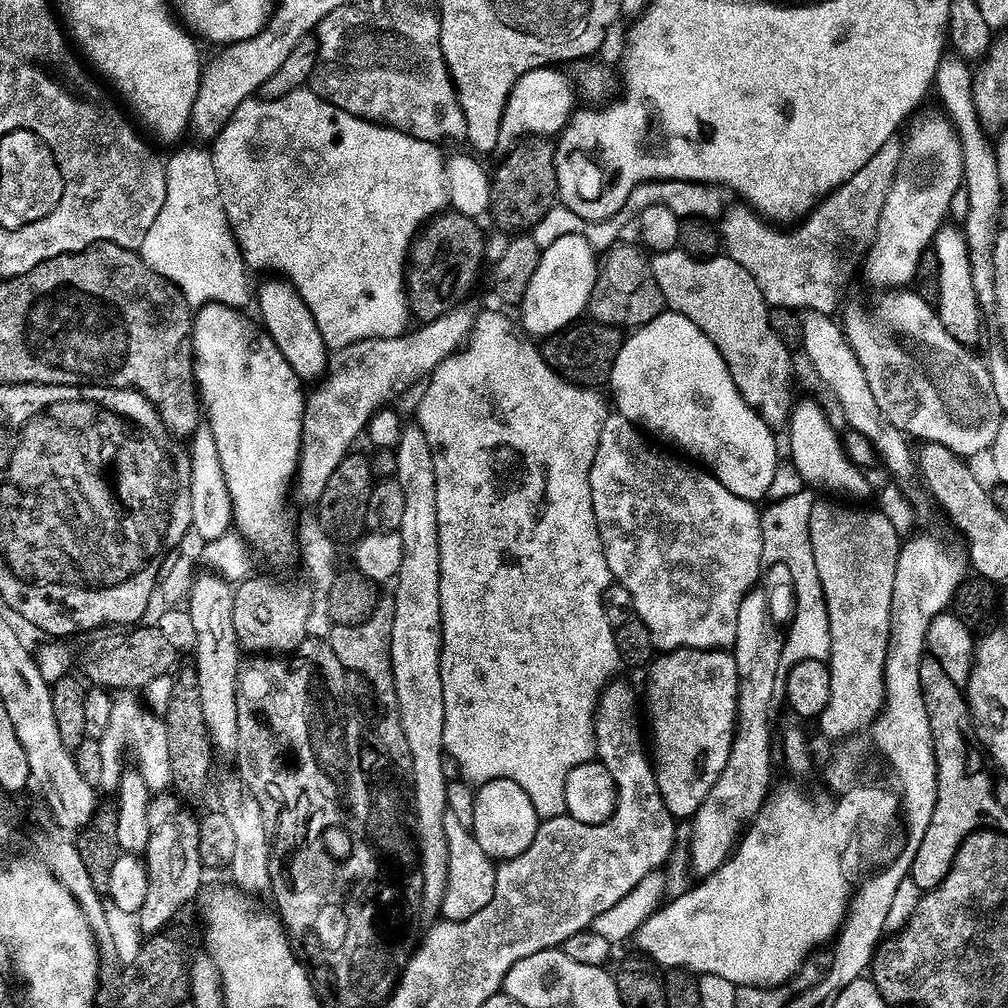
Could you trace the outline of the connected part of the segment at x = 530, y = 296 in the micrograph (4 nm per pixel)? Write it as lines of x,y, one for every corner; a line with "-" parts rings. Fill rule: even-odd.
561,235
560,238
552,241
550,246
541,249
538,266
535,267
533,277
526,286
526,293
518,305
522,320
520,321
521,329
531,337
547,338
575,323
587,311
590,294
593,293
594,282
597,281
598,268
597,253
582,235

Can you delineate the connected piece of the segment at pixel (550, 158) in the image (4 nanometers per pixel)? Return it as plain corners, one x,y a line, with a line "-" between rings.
525,136
516,141
503,153
504,161
497,166
492,178
492,207
490,217
500,230
509,230
524,234
532,230
536,223
549,211
558,200
558,174
556,173
556,146
547,136

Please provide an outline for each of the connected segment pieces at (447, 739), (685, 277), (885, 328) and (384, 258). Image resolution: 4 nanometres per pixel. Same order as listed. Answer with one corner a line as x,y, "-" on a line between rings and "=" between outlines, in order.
481,311
463,347
450,353
427,377
423,385
424,393
416,404
414,420
426,434
436,479
444,751
458,760
461,777
473,785
479,786
488,780
518,782
518,786
526,790
530,802
534,802
537,817
549,820
565,807
564,783
570,770
579,764
589,763
597,755
596,705
600,693
617,675
616,667
621,667
622,661
616,648
616,633
604,617
604,592
613,579
606,562
598,522
594,518
594,502
590,498
590,466
594,462
602,426
610,415
610,408
606,400
604,405
599,391
571,384
559,376
544,361
543,351
531,343
533,341
521,335
517,325
512,325
502,313
=
679,246
668,252
655,253
650,263
654,278
664,295
665,305
671,311
680,312
686,318
690,318
690,322
694,322
694,326
698,326
698,330
702,330
702,334
706,334
706,338
714,342
718,354
722,354
726,362
734,386
744,395
747,404
756,409
768,425
783,425
790,416
788,391
791,390
792,384
788,379
792,376
792,356
768,321
770,305
760,293
760,287
754,282
751,274
742,266
738,266
738,262
731,260
727,254
697,258
=
884,290
881,291
880,300
874,301
872,305
859,304
858,301
852,300
848,305
845,306
844,304
842,308
842,312
844,310
844,320
842,319
844,337
850,342
854,354
866,374
866,382
870,382
870,390
874,393
874,402
878,402
878,410
882,410
882,414
887,420
890,421
899,432
903,432
905,437
913,438
912,436
917,436
920,442
941,444
961,458
976,456
979,452
987,453
989,449
991,449
994,438
998,434
998,426
1002,419
1002,409
998,398
994,394
992,376
988,373
988,364
985,363
985,361
980,361
979,358
968,349
971,347
969,347
965,341
956,339
955,336
952,336
946,330
946,326
942,326
939,311
937,311
933,305
931,308
918,293
908,291
912,290
=
307,87
279,96
277,100
263,98
244,100
236,107
231,118
224,123
224,129
214,137
214,143
210,148
212,161
222,190
228,225
236,235
240,255
249,265
273,264
278,270
277,273
283,274
295,285
297,292
309,307
310,314
313,315
314,322
317,323
318,330
321,331
321,336
329,349
345,348
355,340
399,336
405,327
403,324
410,320
410,301
406,291
408,253
422,225
445,211
449,203
448,179
444,173
446,160
443,155
440,157
440,152
436,148
439,147
431,140
419,140
410,134
399,132
397,128
390,128
387,124
373,124
370,120
358,118
334,106
328,100
321,100

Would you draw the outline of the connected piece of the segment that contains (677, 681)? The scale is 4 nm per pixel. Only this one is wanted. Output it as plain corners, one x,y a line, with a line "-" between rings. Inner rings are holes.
676,648
657,655
647,665
648,716
652,719
650,759
656,774
656,790
665,811
674,818
691,818
702,806
706,794
726,770
732,739
736,736
736,711
740,697
740,678
736,657
723,648

